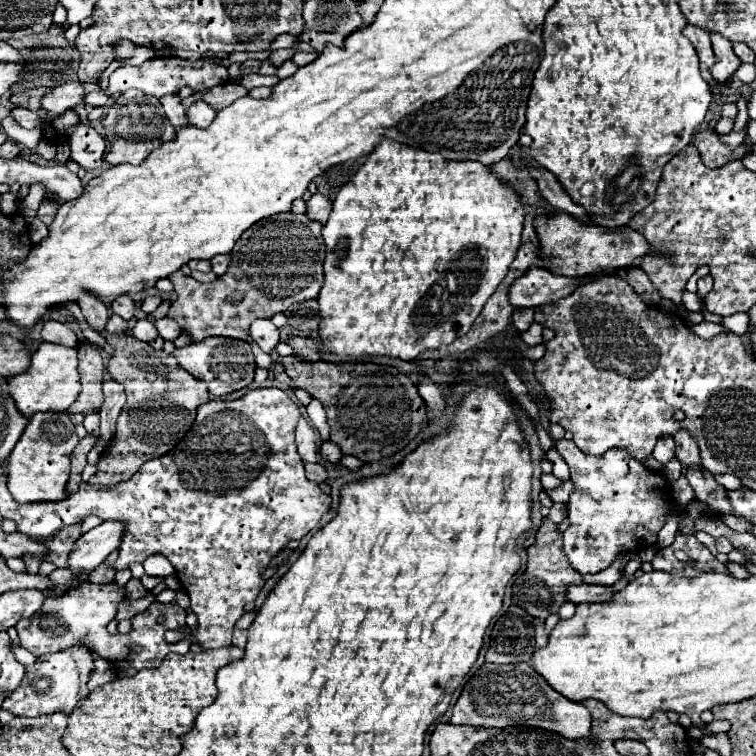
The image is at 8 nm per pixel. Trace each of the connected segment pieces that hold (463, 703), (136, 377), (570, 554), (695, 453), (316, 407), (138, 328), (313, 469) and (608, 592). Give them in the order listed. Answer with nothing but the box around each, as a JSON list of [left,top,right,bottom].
[[453,662,591,738],[91,354,209,486],[555,440,677,574],[673,430,699,466],[305,400,329,440],[131,320,157,342],[305,462,327,482],[567,584,615,604]]

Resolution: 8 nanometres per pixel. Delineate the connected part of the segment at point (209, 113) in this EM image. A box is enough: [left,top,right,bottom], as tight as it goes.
[187,100,217,128]

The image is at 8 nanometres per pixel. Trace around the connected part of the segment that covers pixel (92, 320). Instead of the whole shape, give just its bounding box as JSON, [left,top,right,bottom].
[77,290,109,330]

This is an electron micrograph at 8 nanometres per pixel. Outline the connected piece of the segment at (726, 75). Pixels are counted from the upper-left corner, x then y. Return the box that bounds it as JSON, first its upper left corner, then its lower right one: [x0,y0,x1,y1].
[711,34,741,86]

